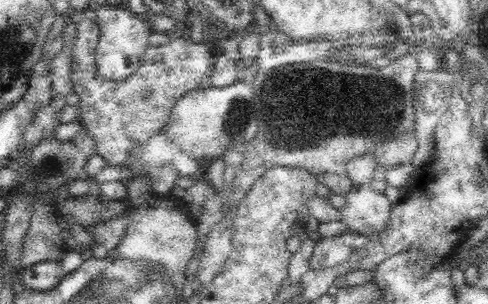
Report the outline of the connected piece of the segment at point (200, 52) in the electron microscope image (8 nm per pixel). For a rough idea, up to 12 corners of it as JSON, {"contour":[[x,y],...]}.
{"contour":[[76,26],[70,85],[109,166],[142,174],[142,146],[213,56],[182,30],[134,74],[97,73],[100,31]]}

